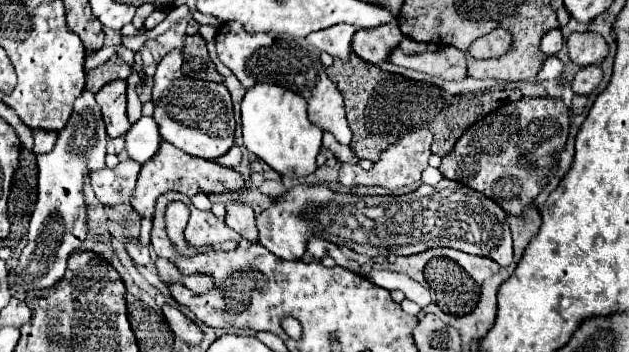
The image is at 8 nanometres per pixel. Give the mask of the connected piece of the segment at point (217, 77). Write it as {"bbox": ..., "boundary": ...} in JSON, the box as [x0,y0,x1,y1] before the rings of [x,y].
{"bbox":[183,34,223,82],"boundary":[[[199,34],[187,36],[187,54],[185,54],[183,68],[185,74],[203,74],[203,80],[223,82],[223,76],[215,70],[215,64],[207,54],[205,40]]]}

